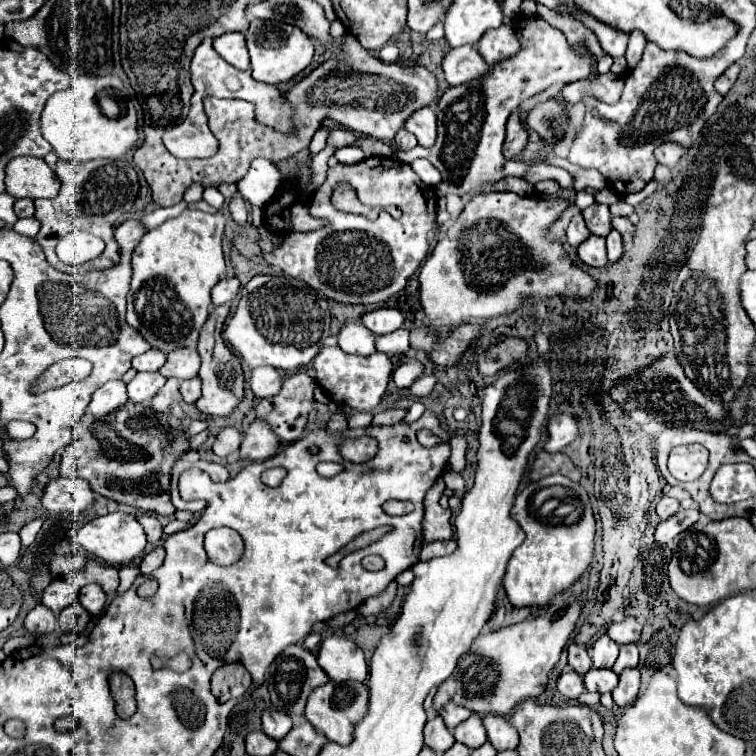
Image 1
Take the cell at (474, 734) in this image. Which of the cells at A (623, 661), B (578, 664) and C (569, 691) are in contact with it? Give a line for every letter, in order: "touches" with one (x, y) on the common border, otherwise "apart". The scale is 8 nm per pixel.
A: apart
B: apart
C: apart

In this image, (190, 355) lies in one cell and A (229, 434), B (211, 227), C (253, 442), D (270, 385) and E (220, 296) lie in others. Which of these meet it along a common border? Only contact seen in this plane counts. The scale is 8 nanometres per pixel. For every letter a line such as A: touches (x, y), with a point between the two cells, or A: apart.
A: apart
B: touches (181, 348)
C: apart
D: apart
E: apart

